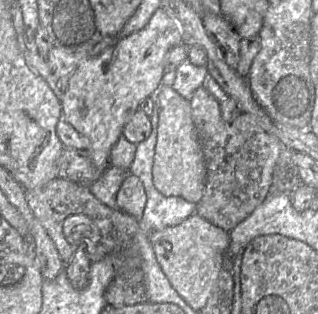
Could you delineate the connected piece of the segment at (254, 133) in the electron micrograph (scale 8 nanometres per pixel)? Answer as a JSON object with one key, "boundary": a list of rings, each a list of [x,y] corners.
{"boundary":[[[204,85],[195,90],[189,101],[207,169],[205,191],[201,200],[195,203],[195,213],[229,233],[267,197],[282,144],[268,135],[248,114],[240,112],[232,122],[224,121],[220,102]]]}

